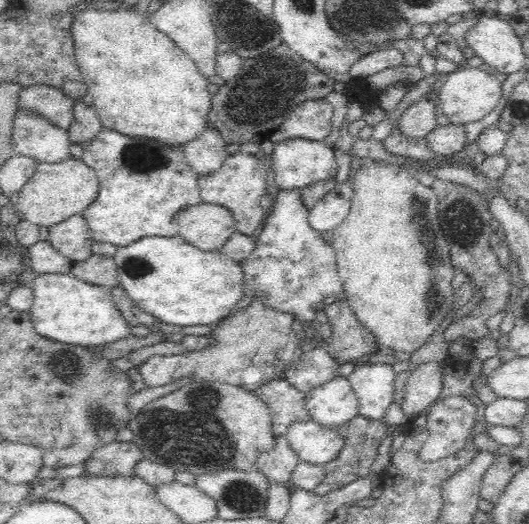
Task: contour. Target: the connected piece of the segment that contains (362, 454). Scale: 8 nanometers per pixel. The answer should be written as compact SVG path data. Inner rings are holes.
M359 415L357 418L338 426L337 430L344 441L343 450L339 452L339 456L335 460L331 460L331 463L325 464L324 467L324 482L332 490L343 488L359 478L369 476L372 471L371 466L378 455L378 447L386 436L388 428L382 421L368 420Z

